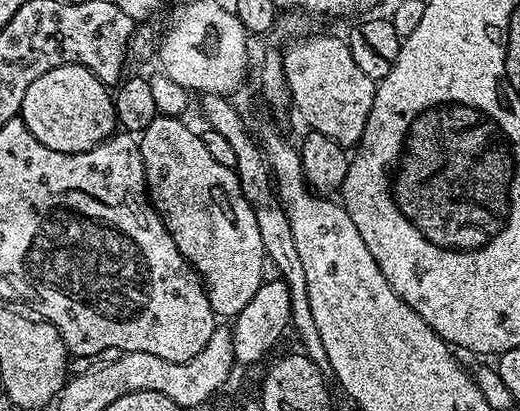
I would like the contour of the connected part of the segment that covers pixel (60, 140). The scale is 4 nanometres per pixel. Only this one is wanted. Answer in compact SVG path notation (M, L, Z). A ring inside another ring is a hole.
M63 64L54 70L46 70L42 78L37 78L26 90L26 98L22 98L19 119L42 142L42 146L50 146L50 150L59 152L89 152L94 146L108 139L117 131L116 111L112 101L113 93L109 85L100 81L90 69L83 68L80 64Z

